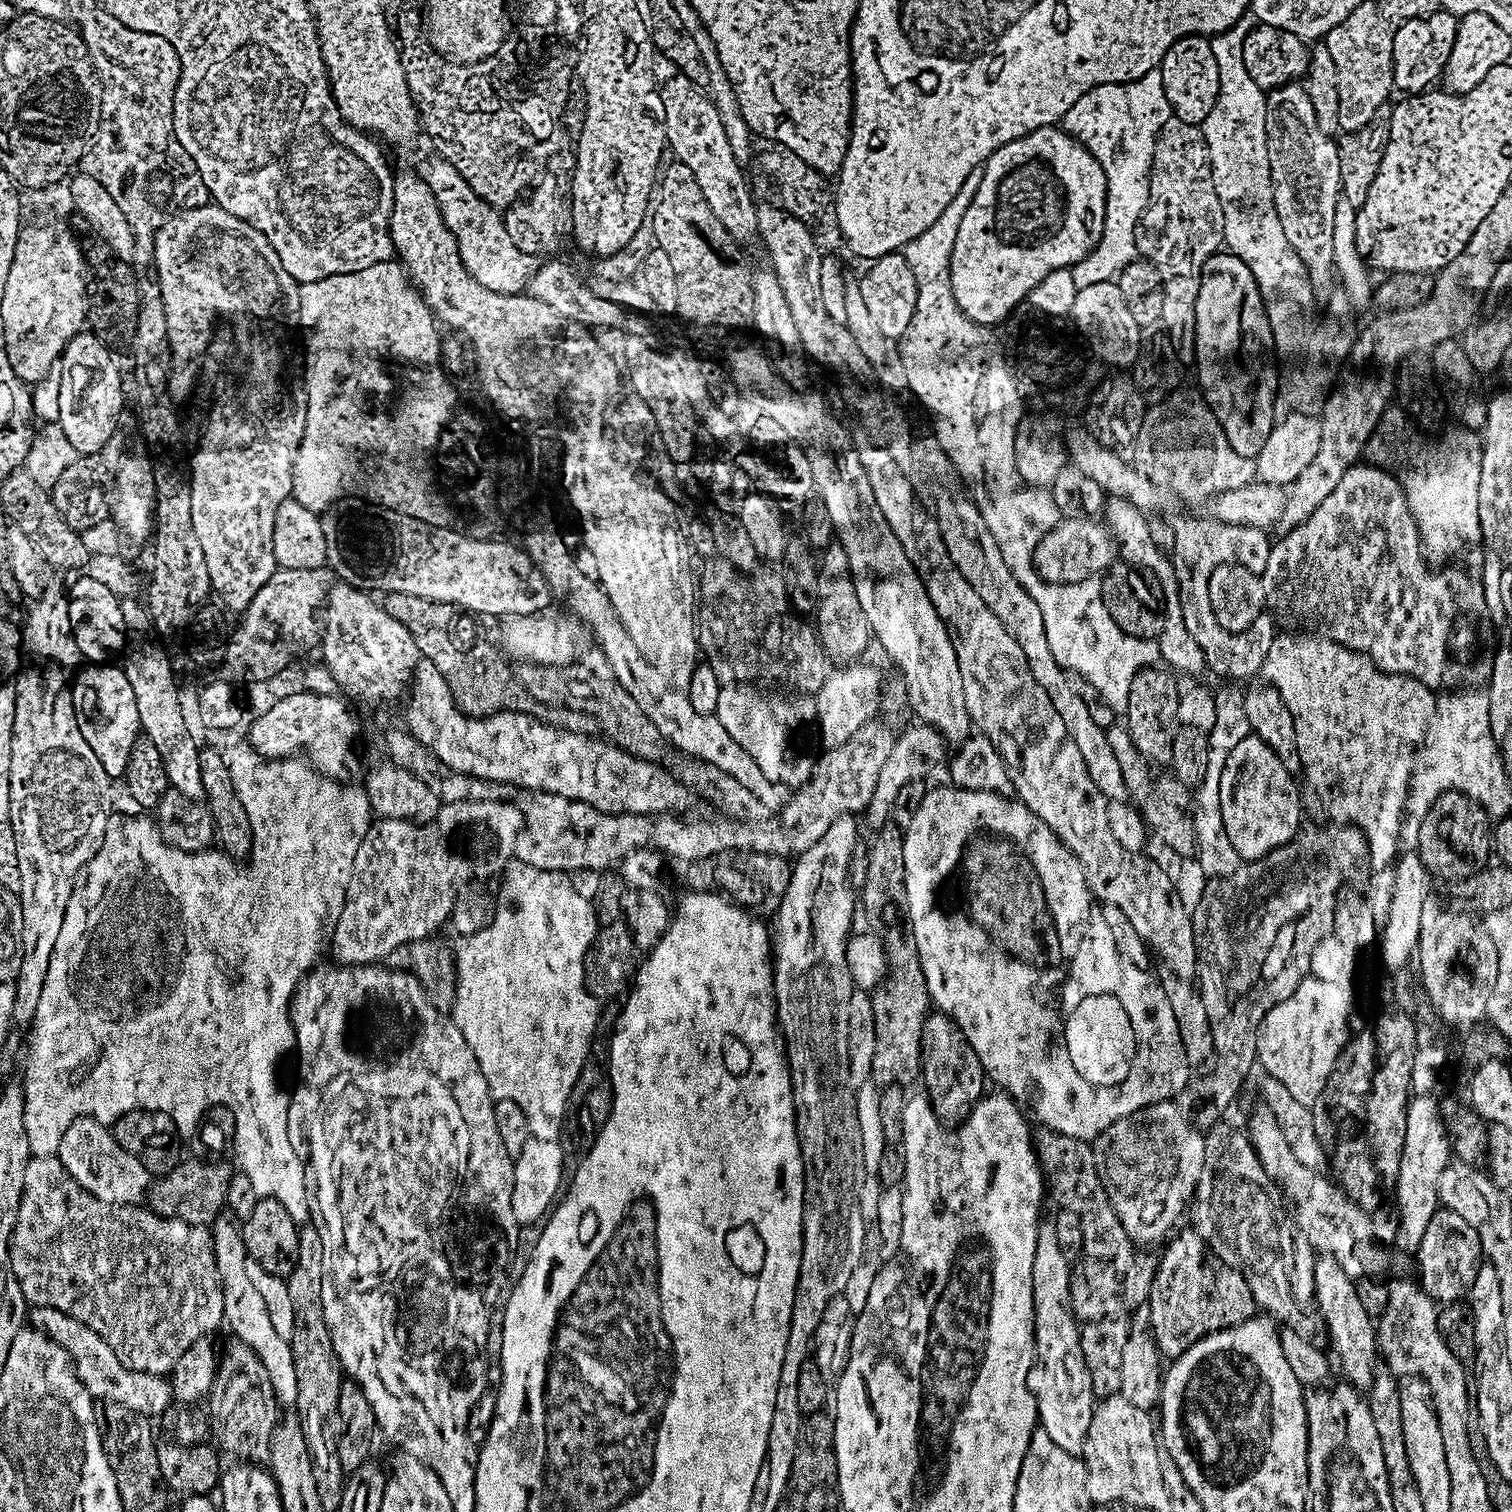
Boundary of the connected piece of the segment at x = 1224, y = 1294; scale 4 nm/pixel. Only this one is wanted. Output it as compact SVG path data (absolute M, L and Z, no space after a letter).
M1191 1227L1182 1228L1163 1245L1164 1253L1160 1256L1160 1265L1155 1265L1146 1305L1148 1320L1152 1323L1150 1335L1164 1358L1182 1355L1203 1336L1237 1328L1242 1322L1252 1319L1258 1308L1252 1297L1252 1287L1243 1274L1211 1255L1200 1235Z

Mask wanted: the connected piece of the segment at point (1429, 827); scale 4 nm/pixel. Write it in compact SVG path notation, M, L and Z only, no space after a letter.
M1443 792L1422 818L1415 851L1429 877L1447 882L1470 878L1489 863L1488 852L1494 848L1494 832L1488 829L1490 817L1479 802L1464 792Z

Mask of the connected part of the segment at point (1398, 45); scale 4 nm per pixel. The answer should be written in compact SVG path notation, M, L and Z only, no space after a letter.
M1437 10L1426 18L1414 18L1392 34L1392 82L1404 94L1419 94L1431 89L1444 75L1446 58L1454 50L1458 20L1451 12Z

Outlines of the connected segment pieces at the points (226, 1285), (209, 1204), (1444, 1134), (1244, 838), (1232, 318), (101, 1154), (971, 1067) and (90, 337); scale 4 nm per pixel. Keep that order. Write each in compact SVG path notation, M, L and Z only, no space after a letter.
M243 1231L211 1233L214 1262L218 1270L218 1278L222 1288L222 1302L224 1303L224 1320L232 1327L231 1335L235 1339L246 1342L250 1350L258 1356L258 1362L266 1366L266 1374L270 1374L270 1382L274 1388L277 1401L295 1401L298 1394L298 1374L294 1370L294 1354L289 1340L282 1338L274 1331L270 1323L270 1314L266 1310L266 1302L262 1302L262 1294L250 1282L246 1274L248 1251L244 1245Z
M184 1158L173 1172L165 1172L151 1185L146 1204L160 1216L171 1216L187 1224L211 1225L211 1220L225 1211L227 1187L234 1173L231 1163L220 1164L219 1159L203 1161L199 1158Z
M1413 1095L1408 1102L1408 1113L1406 1114L1406 1138L1402 1146L1402 1158L1398 1166L1398 1178L1396 1179L1396 1190L1394 1193L1394 1205L1398 1212L1398 1232L1394 1243L1394 1268L1400 1272L1412 1272L1418 1246L1422 1246L1422 1238L1426 1235L1426 1226L1430 1226L1430 1218L1434 1218L1436 1209L1441 1207L1440 1202L1440 1179L1442 1170L1453 1159L1452 1146L1448 1139L1448 1129L1444 1126L1441 1101L1436 1101L1435 1095L1426 1096Z
M1250 734L1230 750L1220 775L1220 817L1226 826L1226 838L1241 861L1260 860L1276 848L1292 841L1301 831L1300 792L1293 773L1282 766L1278 754Z
M1221 250L1216 253L1215 256L1209 258L1206 263L1202 266L1202 274L1200 275L1200 289L1198 290L1198 306L1196 307L1196 359L1194 361L1194 372L1197 372L1200 375L1200 384L1204 387L1204 392L1202 391L1203 399L1206 401L1209 408L1211 408L1212 413L1216 415L1216 421L1219 426L1222 428L1224 433L1226 434L1226 438L1230 446L1236 451L1238 454L1242 454L1243 456L1247 456L1249 458L1254 458L1257 454L1262 450L1263 444L1266 443L1266 438L1270 438L1270 430L1272 429L1272 425L1274 423L1274 405L1276 402L1276 394L1274 391L1274 372L1271 372L1268 369L1268 348L1270 352L1270 345L1272 344L1272 328L1268 324L1268 315L1264 313L1264 299L1260 297L1260 291L1258 290L1258 286L1256 285L1256 279L1254 278L1254 274L1250 274L1250 266L1246 266L1246 262L1242 262L1238 259L1238 257L1232 255L1231 252L1227 250Z
M80 1116L70 1122L70 1126L66 1126L66 1134L62 1134L60 1139L58 1155L72 1180L102 1202L139 1205L154 1180L153 1173L148 1172L146 1166L142 1166L142 1162L134 1158L134 1154L118 1146L111 1127L92 1116Z
M929 1015L928 1021L922 1026L920 1066L925 1088L923 1091L940 1123L945 1126L965 1123L976 1103L985 1095L986 1077L978 1054L974 1054L974 1046L970 1046L966 1034L962 1034L951 1016Z
M81 330L72 341L70 341L64 348L64 355L60 357L58 361L58 372L60 368L60 389L55 389L55 404L58 408L58 423L60 424L63 433L70 440L70 445L74 446L74 450L79 453L79 455L90 455L102 450L106 442L113 436L117 431L116 419L120 416L120 407L124 404L124 392L120 389L120 372L116 369L116 364L112 361L112 356L108 353L109 345L105 343L101 337L97 336L95 332L91 330Z

